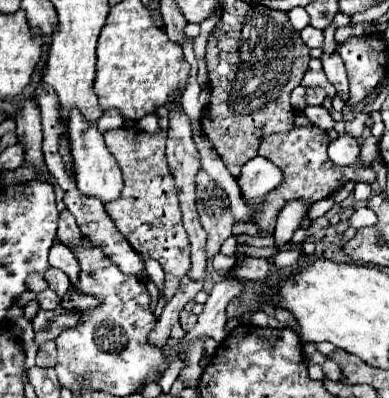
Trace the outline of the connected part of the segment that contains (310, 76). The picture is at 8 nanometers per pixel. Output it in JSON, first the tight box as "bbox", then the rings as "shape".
{"bbox":[302,59,336,97],"shape":[[[310,59],[308,71],[304,73],[304,79],[302,79],[302,87],[324,87],[330,97],[336,95],[336,89],[332,87],[332,83],[324,75],[320,59]]]}

